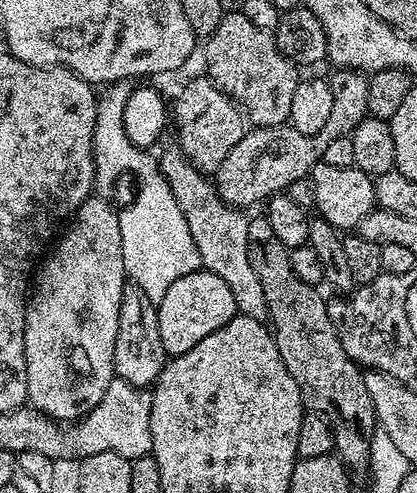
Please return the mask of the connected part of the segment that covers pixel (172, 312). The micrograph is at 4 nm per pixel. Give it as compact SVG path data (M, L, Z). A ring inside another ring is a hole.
M200 270L193 274L185 274L185 278L177 278L169 290L165 290L165 298L157 302L157 326L161 326L161 346L165 346L168 357L185 354L185 350L193 350L201 338L209 338L213 330L221 330L225 322L237 315L233 302L233 293L229 286L217 274Z

